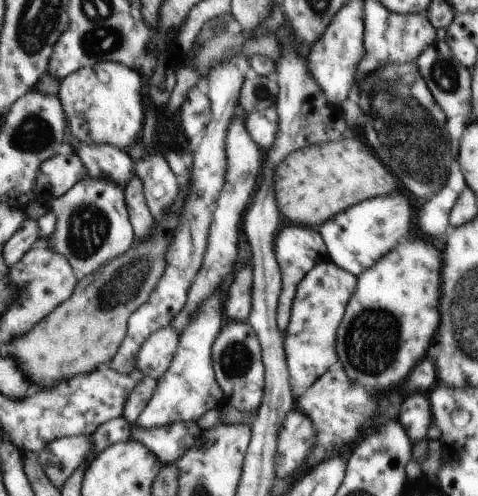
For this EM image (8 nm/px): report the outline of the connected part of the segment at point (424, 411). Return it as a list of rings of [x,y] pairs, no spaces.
[[[414,392],[405,396],[397,418],[413,443],[426,439],[428,429],[434,424],[428,395]]]

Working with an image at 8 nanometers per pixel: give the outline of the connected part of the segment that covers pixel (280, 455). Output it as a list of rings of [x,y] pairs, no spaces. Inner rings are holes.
[[[298,408],[290,411],[280,429],[277,444],[277,457],[276,457],[276,474],[280,480],[290,477],[310,456],[317,444],[317,430],[311,423],[311,420]]]

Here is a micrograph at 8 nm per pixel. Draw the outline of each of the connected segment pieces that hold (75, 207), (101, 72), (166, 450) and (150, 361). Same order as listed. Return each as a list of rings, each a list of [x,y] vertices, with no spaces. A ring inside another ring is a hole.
[[[85,176],[68,192],[51,199],[49,206],[56,215],[54,232],[49,235],[51,248],[85,276],[103,268],[114,257],[122,257],[136,239],[125,205],[125,187],[110,177]]]
[[[112,61],[99,62],[94,66],[84,67],[69,74],[60,82],[59,102],[65,116],[68,117],[72,136],[76,137],[78,142],[82,141],[86,145],[106,143],[126,151],[132,143],[138,141],[145,118],[142,105],[142,77],[138,69]]]
[[[197,421],[143,429],[136,422],[131,426],[131,438],[147,446],[163,465],[175,463],[196,442],[202,432]]]
[[[170,325],[153,332],[137,352],[137,370],[158,380],[168,370],[174,358],[179,336],[180,333]]]

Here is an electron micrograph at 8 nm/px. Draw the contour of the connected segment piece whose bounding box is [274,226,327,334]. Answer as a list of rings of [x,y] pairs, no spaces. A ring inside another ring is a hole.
[[[286,226],[284,230],[277,232],[274,241],[274,252],[276,252],[276,258],[278,258],[278,264],[280,264],[280,270],[282,270],[281,276],[281,291],[278,299],[277,306],[277,325],[281,330],[281,333],[285,334],[285,330],[288,326],[288,318],[290,318],[290,306],[292,306],[292,300],[296,295],[296,287],[308,271],[316,266],[316,263],[322,261],[322,258],[326,259],[325,242],[322,235],[313,228],[304,228],[304,226]]]

